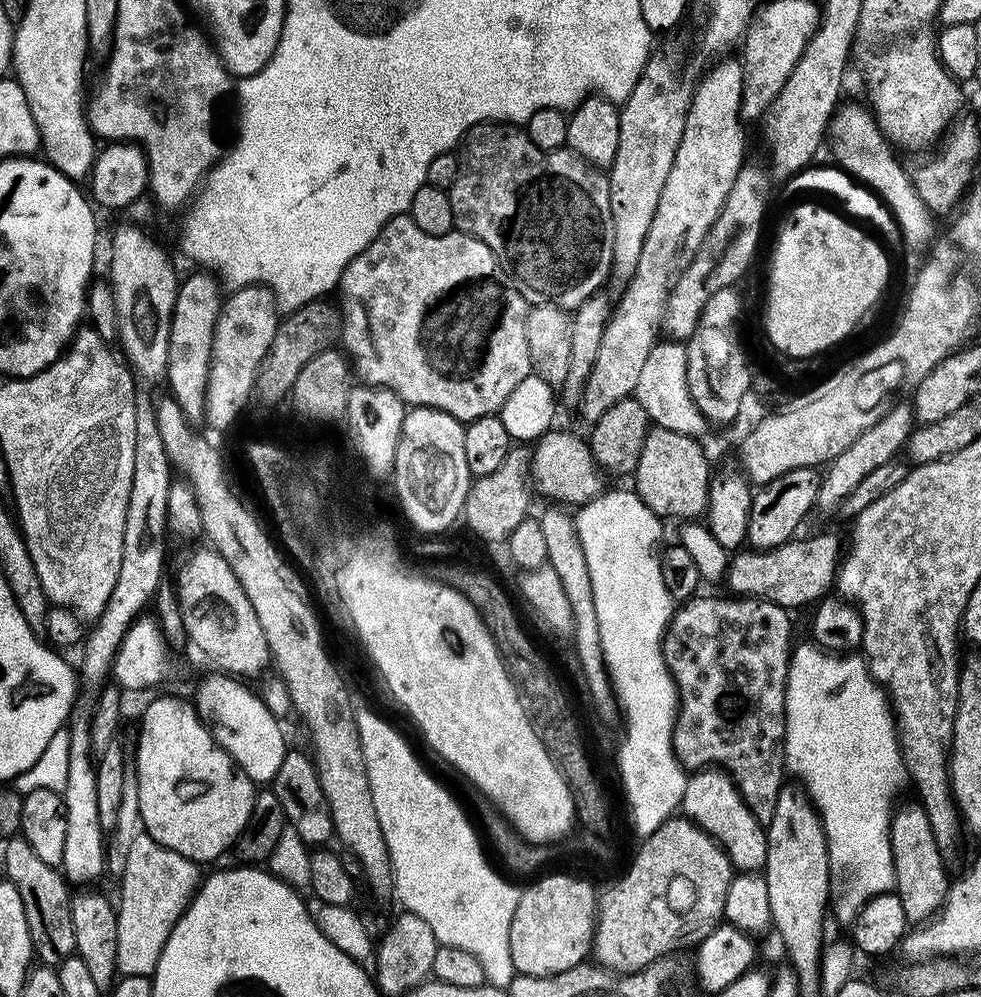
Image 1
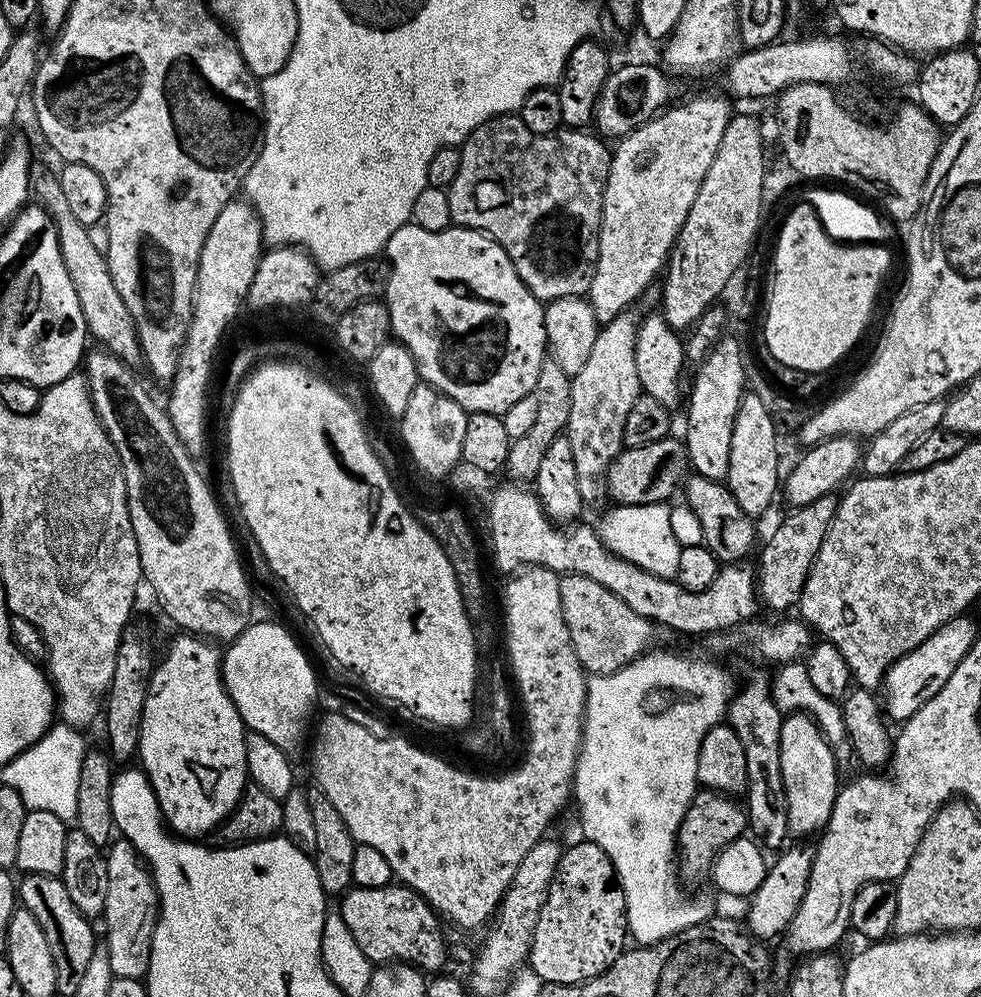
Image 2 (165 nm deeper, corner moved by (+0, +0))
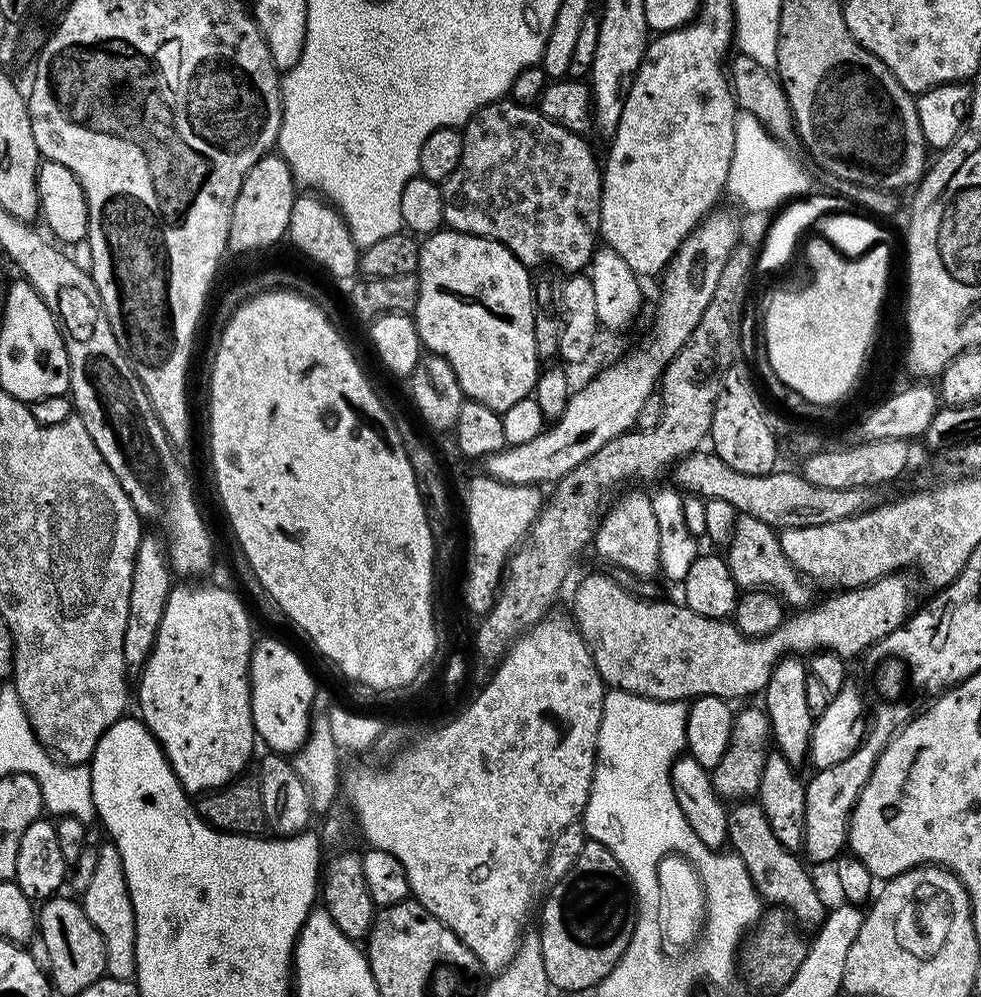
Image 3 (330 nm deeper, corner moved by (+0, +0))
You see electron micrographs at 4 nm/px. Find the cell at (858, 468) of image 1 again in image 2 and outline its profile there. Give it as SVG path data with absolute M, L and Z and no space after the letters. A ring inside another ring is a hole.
M835 495L818 498L808 507L793 507L788 513L789 516L773 530L768 536L768 541L764 544L764 549L760 552L760 568L758 567L758 596L768 608L773 608L776 612L784 612L787 608L795 609L800 603L800 595L806 586L806 578L814 566L814 558L822 550L822 542L832 525L832 519L836 514L838 500Z

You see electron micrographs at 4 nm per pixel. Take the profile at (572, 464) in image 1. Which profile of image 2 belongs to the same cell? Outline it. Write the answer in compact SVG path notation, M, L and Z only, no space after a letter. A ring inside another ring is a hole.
M675 435L663 436L660 440L650 442L646 446L624 448L612 465L608 467L606 477L607 495L612 495L617 505L646 506L647 504L662 504L671 501L671 496L677 495L690 472L688 450L683 439Z

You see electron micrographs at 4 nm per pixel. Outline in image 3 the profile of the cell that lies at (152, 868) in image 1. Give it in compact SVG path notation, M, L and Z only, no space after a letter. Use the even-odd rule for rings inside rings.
M105 842L96 852L96 865L90 868L88 884L82 890L82 903L86 918L94 922L102 934L108 955L107 975L113 980L132 980L136 975L136 919L128 897L122 858L116 845Z

